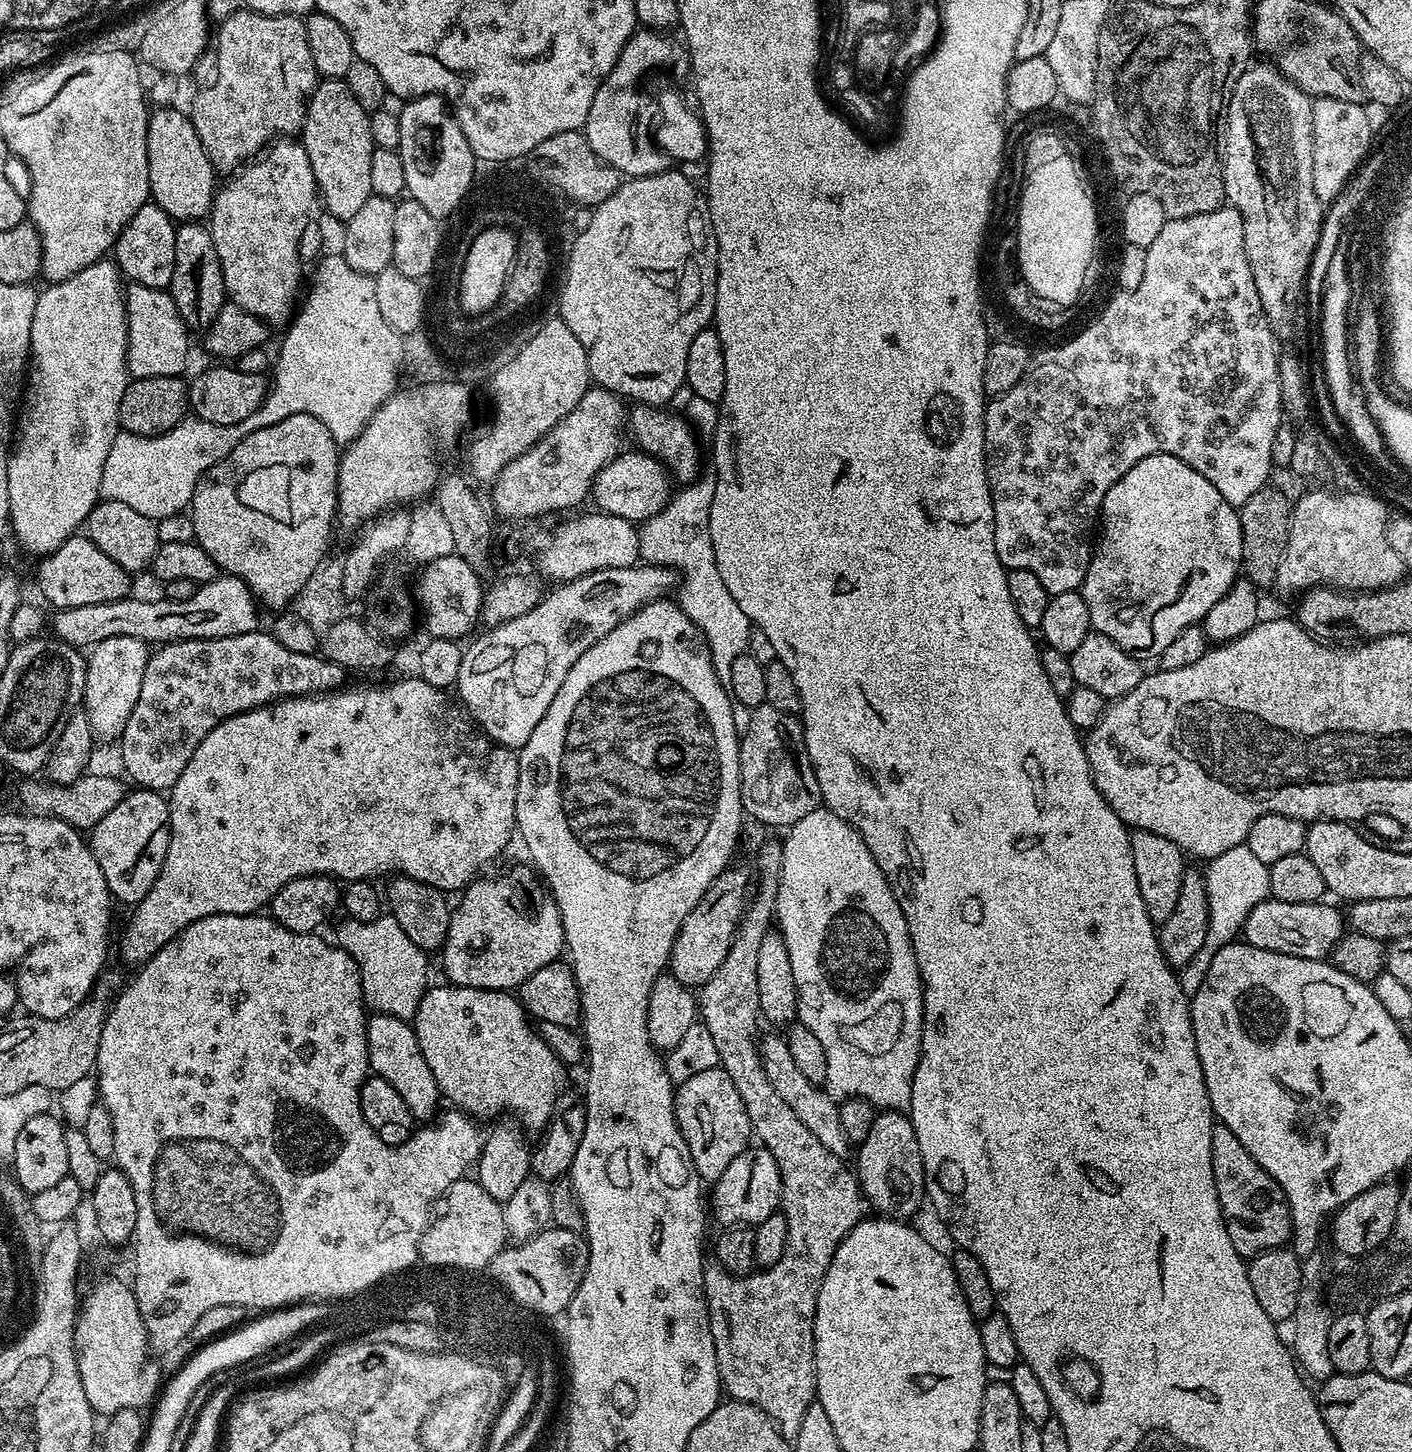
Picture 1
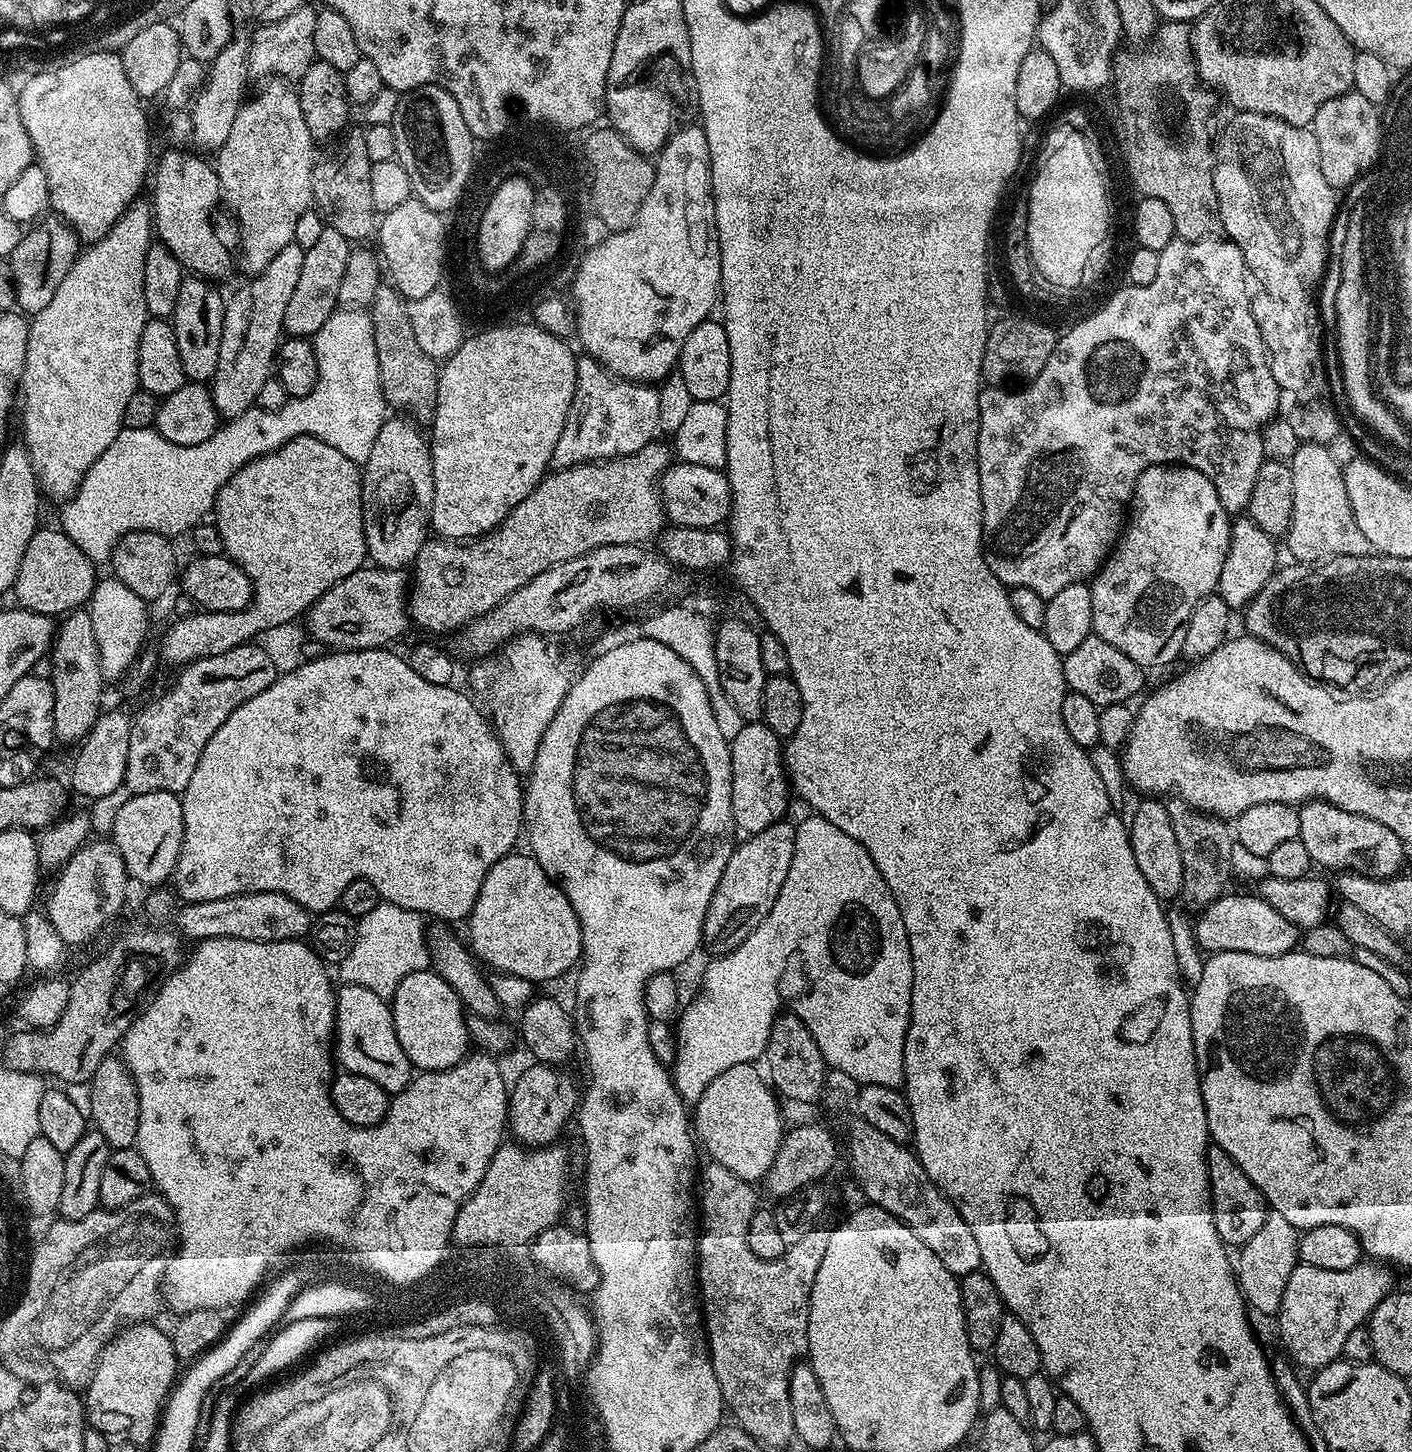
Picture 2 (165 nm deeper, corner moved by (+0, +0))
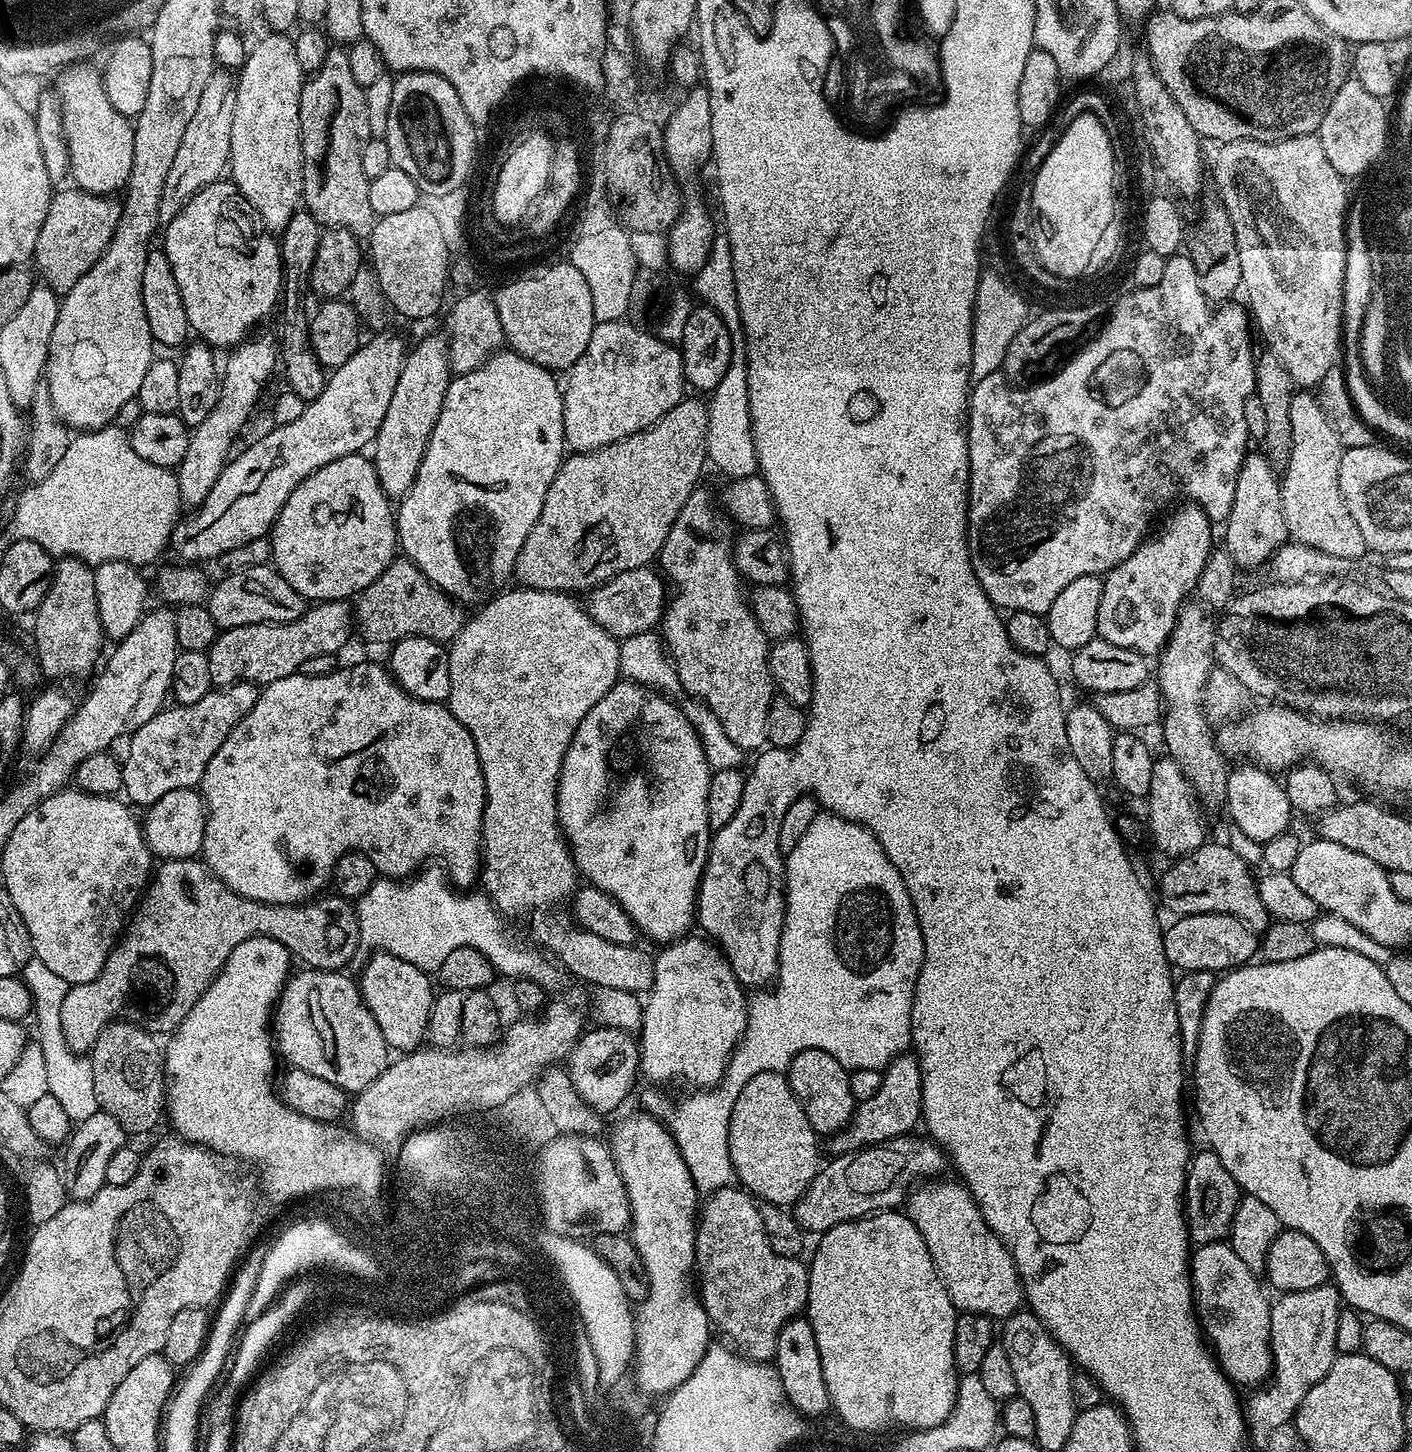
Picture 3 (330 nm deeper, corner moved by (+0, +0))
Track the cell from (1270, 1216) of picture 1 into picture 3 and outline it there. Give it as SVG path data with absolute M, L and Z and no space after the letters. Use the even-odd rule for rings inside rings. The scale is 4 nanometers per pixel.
M1203 1150L1191 1157L1188 1177L1184 1183L1184 1218L1188 1222L1188 1239L1193 1245L1219 1244L1229 1239L1234 1214L1242 1195L1238 1182L1234 1182L1230 1170L1222 1166L1222 1158L1211 1150Z

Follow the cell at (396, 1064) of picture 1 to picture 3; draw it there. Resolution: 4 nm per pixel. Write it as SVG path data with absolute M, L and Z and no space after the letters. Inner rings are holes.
M305 967L304 972L297 971L289 975L288 983L276 1002L274 1009L274 1044L279 1055L284 1056L293 1068L301 1068L317 1078L326 1078L326 1082L334 1082L349 1094L360 1092L378 1074L382 1074L390 1063L390 1049L386 1038L382 1038L382 1030L378 1030L378 1022L374 1022L374 1014L365 1006L360 993L359 983L352 980L343 971L321 972Z

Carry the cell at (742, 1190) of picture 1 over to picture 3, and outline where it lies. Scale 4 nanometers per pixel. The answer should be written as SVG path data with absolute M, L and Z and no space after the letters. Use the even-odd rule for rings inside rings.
M915 1055L895 1056L888 1064L878 1094L863 1097L856 1105L852 1121L831 1137L833 1153L857 1152L859 1148L874 1148L907 1137L915 1124L922 1120L922 1074Z

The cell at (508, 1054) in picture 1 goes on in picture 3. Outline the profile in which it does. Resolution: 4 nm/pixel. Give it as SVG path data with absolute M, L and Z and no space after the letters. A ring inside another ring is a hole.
M374 952L367 957L364 969L358 975L360 993L365 1006L374 1014L382 1038L386 1038L389 1049L396 1054L407 1054L416 1051L425 1043L428 1034L428 1023L432 1017L434 991L429 973L422 971L410 962L402 962L389 952Z

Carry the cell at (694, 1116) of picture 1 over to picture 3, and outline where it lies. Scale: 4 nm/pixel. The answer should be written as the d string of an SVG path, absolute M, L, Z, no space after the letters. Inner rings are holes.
M783 1071L754 1074L742 1086L742 1094L738 1094L728 1119L730 1162L735 1179L761 1196L763 1203L795 1205L822 1167L819 1142Z

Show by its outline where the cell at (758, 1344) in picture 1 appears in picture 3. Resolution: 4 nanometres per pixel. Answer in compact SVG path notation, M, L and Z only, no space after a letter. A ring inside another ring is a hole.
M721 1190L707 1197L708 1205L701 1207L698 1212L698 1223L696 1225L696 1266L695 1275L698 1277L698 1295L700 1301L704 1304L704 1309L708 1315L711 1327L716 1328L725 1336L727 1343L739 1355L746 1360L758 1360L768 1362L776 1355L776 1347L778 1346L778 1334L782 1330L782 1326L786 1326L786 1322L797 1319L808 1307L808 1270L803 1259L794 1256L777 1256L773 1253L772 1247L763 1239L760 1240L744 1240L744 1204L740 1200L728 1200L729 1193Z

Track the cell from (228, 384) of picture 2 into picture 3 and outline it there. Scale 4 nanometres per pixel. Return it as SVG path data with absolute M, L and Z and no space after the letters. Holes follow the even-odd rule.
M260 336L253 344L245 343L227 353L228 361L222 364L222 379L220 382L220 397L214 410L206 414L197 428L191 429L186 446L186 458L182 458L176 477L176 491L181 505L188 510L195 510L210 494L210 486L214 486L216 479L222 474L224 465L230 459L232 435L240 428L240 423L252 412L268 375L278 368L278 348L268 336Z

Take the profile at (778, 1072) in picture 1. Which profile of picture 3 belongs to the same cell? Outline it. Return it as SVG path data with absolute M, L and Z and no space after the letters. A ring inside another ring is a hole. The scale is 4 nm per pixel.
M944 1179L913 1187L908 1193L906 1214L918 1226L918 1234L922 1234L922 1242L926 1242L926 1250L930 1250L930 1258L947 1284L956 1309L993 1318L1010 1317L1025 1303L1016 1263L1007 1246L986 1226L971 1192L963 1183L951 1184Z

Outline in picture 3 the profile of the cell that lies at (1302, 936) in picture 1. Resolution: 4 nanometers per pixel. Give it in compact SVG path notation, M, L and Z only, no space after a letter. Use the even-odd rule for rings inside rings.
M1190 914L1178 916L1171 921L1173 924L1163 929L1164 949L1166 958L1173 969L1185 972L1210 972L1223 974L1233 968L1239 968L1241 964L1247 964L1257 955L1258 936L1252 929L1247 928L1241 920L1230 914Z

